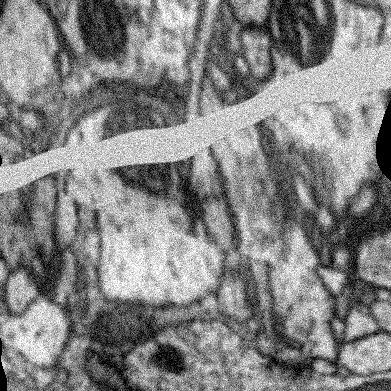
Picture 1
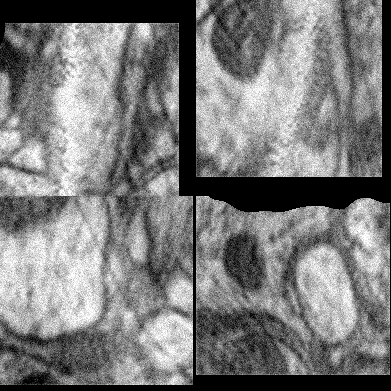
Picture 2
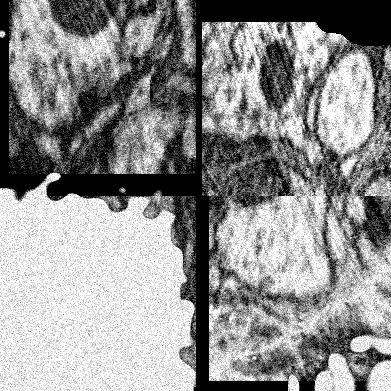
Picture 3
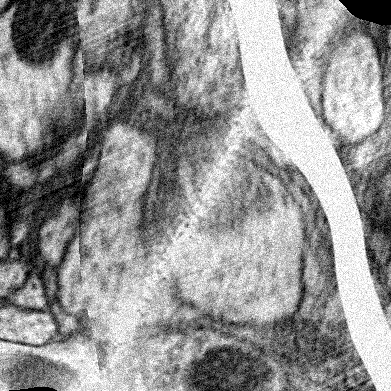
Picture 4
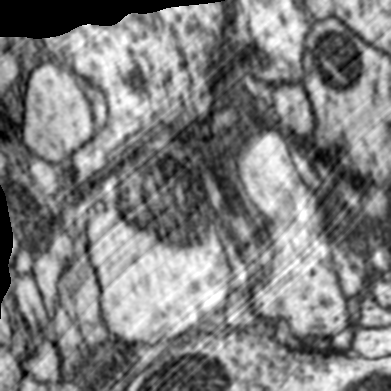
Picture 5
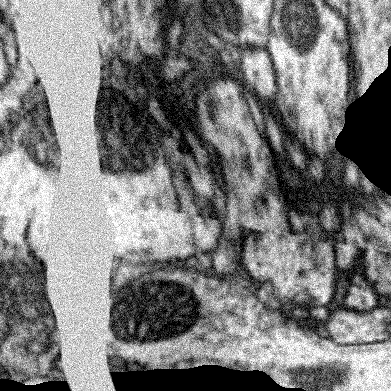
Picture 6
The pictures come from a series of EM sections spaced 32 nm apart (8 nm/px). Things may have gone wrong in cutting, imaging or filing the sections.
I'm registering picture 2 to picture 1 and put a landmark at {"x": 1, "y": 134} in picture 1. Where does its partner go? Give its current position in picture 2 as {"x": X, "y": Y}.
{"x": 358, "y": 369}

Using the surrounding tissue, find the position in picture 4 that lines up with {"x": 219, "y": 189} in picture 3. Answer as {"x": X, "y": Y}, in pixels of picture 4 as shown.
{"x": 190, "y": 167}

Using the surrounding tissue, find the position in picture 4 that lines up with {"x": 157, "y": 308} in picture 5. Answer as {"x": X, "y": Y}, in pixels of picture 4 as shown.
{"x": 253, "y": 294}

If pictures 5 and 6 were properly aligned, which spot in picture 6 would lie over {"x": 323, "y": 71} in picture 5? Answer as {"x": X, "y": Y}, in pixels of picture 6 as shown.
{"x": 284, "y": 32}

